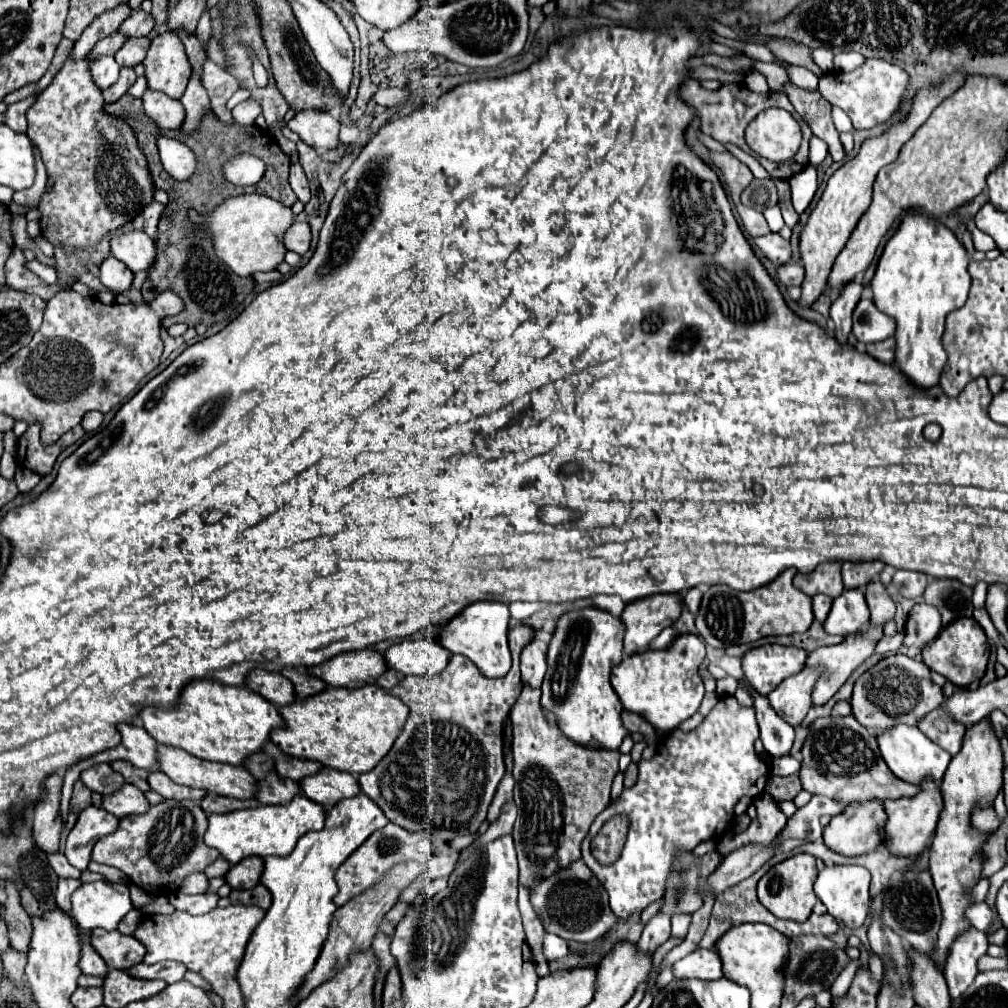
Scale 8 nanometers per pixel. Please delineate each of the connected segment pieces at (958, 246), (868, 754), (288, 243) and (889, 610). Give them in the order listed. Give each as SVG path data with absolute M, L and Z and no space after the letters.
M919 213L905 215L883 249L875 277L871 279L873 301L879 311L897 321L895 365L915 385L933 387L939 383L941 369L947 361L941 345L945 317L961 309L967 301L971 287L967 265L969 255L955 233L937 219L921 217Z
M853 715L849 717L821 717L809 725L809 735L801 747L801 769L799 781L805 791L813 795L827 795L837 801L873 801L873 799L891 799L891 797L913 797L919 793L919 785L905 785L905 781L897 781L889 769L885 769L885 761L881 761L881 751L877 747L877 739L855 721Z
M293 223L285 235L283 235L283 243L289 251L295 251L299 255L307 253L309 251L309 245L311 245L311 229L307 223Z
M871 581L865 587L865 599L871 611L871 625L885 625L895 617L895 603L881 581Z

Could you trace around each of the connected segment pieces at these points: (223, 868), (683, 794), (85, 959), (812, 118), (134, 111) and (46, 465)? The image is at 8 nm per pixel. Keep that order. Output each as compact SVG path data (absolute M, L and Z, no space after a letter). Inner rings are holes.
M219 857L217 861L213 861L207 869L205 869L205 875L211 879L211 877L219 877L219 875L225 875L229 871L229 861L225 861L223 857Z
M721 697L697 729L693 729L689 733L683 733L679 729L673 731L659 745L657 755L651 761L641 759L637 783L629 789L625 787L621 791L621 795L617 799L611 799L609 805L605 807L605 811L601 811L597 815L597 819L593 821L589 833L585 835L585 839L581 843L581 857L583 857L585 865L593 871L593 875L599 879L599 883L605 887L605 891L609 895L611 911L619 919L627 919L633 913L641 913L647 905L661 899L663 889L665 889L665 877L669 875L671 865L673 865L673 857L679 849L691 851L701 841L721 837L731 827L731 821L735 817L733 815L735 803L743 795L757 797L763 793L765 783L769 779L769 767L753 749L753 743L757 737L759 737L759 733L757 733L757 719L755 719L753 709L741 707L735 697ZM615 813L627 813L627 817L631 819L629 837L625 841L621 857L613 865L603 867L589 853L589 843L591 843L593 835L601 829L601 825L607 819L611 819Z
M81 933L81 945L83 945L83 949L81 949L81 961L79 961L81 971L83 971L85 975L105 977L109 969L107 969L105 961L101 961L101 957L97 955L97 951L91 947L91 943L89 943L89 933Z
M793 83L787 85L787 97L789 97L791 105L795 107L795 111L801 115L801 119L809 125L813 135L827 143L829 155L833 157L833 161L843 161L845 151L843 151L843 145L839 141L839 133L837 133L833 119L831 119L829 101L825 101L819 91L809 93L809 91L795 87Z
M125 95L119 101L105 105L103 109L107 115L113 115L117 119L123 119L135 133L137 143L143 151L143 155L147 157L147 167L149 167L149 175L153 179L153 185L157 189L163 189L169 195L169 203L165 205L165 211L159 219L159 231L157 231L157 255L155 255L155 263L149 269L149 277L145 279L143 287L141 287L141 295L145 301L151 301L157 293L171 289L175 291L183 301L185 301L185 311L175 315L175 317L165 317L163 319L163 327L171 327L173 323L185 323L189 327L195 327L199 323L205 325L213 325L219 321L225 321L233 315L235 309L239 309L245 301L245 297L253 291L253 279L251 277L237 277L235 273L231 273L225 265L221 265L221 261L217 261L217 255L213 253L213 245L209 245L209 239L205 241L205 247L199 247L201 237L191 235L191 225L187 219L189 209L195 211L213 211L217 207L217 203L223 203L227 197L233 197L235 193L245 193L251 191L251 187L235 187L229 185L223 177L221 177L221 165L233 157L239 151L249 151L255 153L257 157L261 157L267 165L267 171L263 175L263 179L257 183L255 191L263 193L275 201L281 201L285 207L291 207L297 201L297 195L293 193L293 189L289 187L289 157L279 149L277 141L273 139L273 135L265 129L259 129L257 125L239 125L239 123L231 123L225 125L223 121L219 121L211 111L201 119L199 127L193 133L185 133L183 129L175 129L175 131L165 131L161 127L155 125L153 119L149 119L143 111L143 101L133 97L133 95ZM159 137L173 137L179 139L181 143L185 143L197 157L197 167L195 173L185 179L185 181L177 181L173 179L159 161L159 151L157 151L157 139Z
M33 423L27 427L27 431L19 437L17 443L17 459L23 461L23 465L29 467L31 471L37 471L39 475L47 475L51 473L59 453L67 449L71 443L79 441L85 435L85 429L81 425L73 427L55 445L43 445L39 433L41 433L41 423Z

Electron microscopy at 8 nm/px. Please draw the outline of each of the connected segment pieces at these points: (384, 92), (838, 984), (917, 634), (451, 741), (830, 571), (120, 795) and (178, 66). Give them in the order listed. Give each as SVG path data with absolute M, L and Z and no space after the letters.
M379 89L375 95L373 95L373 101L377 105L383 105L383 107L389 107L389 105L401 105L407 101L407 95L409 91L407 89Z
M852 960L848 966L838 975L830 987L832 996L844 997L851 985L855 972L860 966L860 960Z
M917 603L905 625L905 647L925 647L941 631L941 615L929 603Z
M517 625L507 631L513 665L501 679L481 677L469 659L451 655L449 665L439 675L407 675L393 689L389 689L391 695L399 697L409 707L409 717L387 757L383 757L383 761L379 761L379 765L369 773L359 775L359 787L381 807L391 823L409 829L409 823L413 821L453 821L453 837L477 833L479 825L487 817L487 807L491 805L497 785L505 773L503 727L523 689L519 677L519 655L523 647L533 641L533 637L535 629L527 625Z
M829 561L829 563L821 563L813 573L805 575L805 573L797 573L793 577L793 585L797 589L801 589L805 595L829 595L829 597L839 597L843 593L843 581L841 581L841 563L837 561Z
M125 783L119 791L105 795L101 807L107 813L115 815L117 819L123 819L125 815L145 813L145 809L149 809L149 801L145 799L145 795L135 785Z
M161 33L151 41L145 65L147 85L155 91L163 91L173 99L179 99L187 87L191 65L181 39L175 33Z

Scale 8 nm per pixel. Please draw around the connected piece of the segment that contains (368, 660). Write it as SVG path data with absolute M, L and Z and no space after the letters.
M373 649L363 651L349 651L329 661L309 667L309 675L327 681L329 687L361 687L375 683L377 677L387 669L383 655Z

